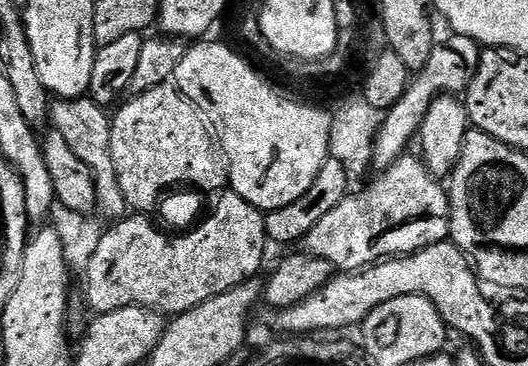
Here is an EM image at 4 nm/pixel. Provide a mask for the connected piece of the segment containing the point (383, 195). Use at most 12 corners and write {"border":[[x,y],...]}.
{"border":[[398,159],[302,240],[340,272],[449,237],[445,183]]}

